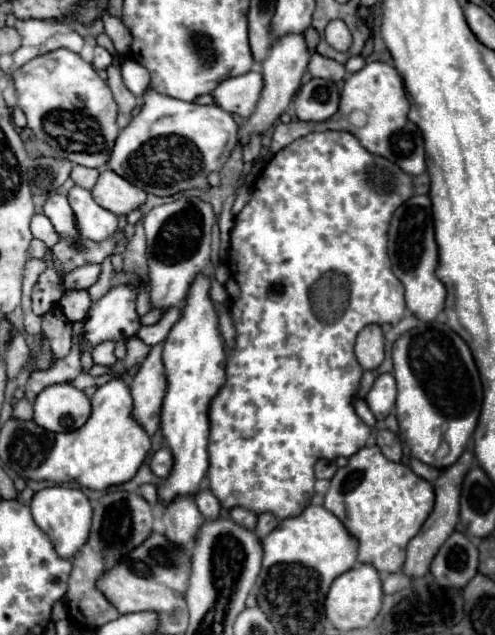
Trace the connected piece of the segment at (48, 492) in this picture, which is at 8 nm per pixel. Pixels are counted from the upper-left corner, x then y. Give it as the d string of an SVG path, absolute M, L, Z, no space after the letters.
M53 486L35 492L31 500L31 514L35 524L51 538L59 556L73 558L73 554L87 542L89 524L91 524L91 504L81 488Z

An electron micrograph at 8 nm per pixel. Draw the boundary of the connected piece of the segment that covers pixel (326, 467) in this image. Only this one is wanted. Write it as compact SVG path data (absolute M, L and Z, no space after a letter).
M319 460L319 462L315 464L315 476L317 476L317 478L329 480L329 478L335 474L335 470L337 470L337 464L331 462L331 460Z

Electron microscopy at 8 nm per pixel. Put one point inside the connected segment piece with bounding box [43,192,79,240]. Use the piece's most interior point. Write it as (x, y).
(57, 209)

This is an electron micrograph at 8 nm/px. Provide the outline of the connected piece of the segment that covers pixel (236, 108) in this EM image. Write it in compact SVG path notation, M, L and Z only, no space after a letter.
M247 72L243 76L221 82L213 90L213 96L223 110L249 118L255 112L261 90L263 90L263 76L259 72Z

